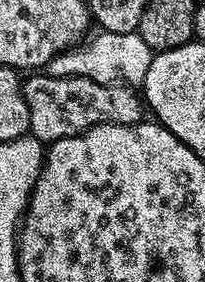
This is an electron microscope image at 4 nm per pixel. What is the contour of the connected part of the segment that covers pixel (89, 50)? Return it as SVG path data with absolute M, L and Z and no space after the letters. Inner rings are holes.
M99 31L97 35L91 35L79 46L59 52L57 56L46 63L45 75L83 76L92 82L101 84L123 83L127 86L141 86L144 78L148 78L148 66L152 66L154 51L141 42L130 44L131 37L125 32Z

